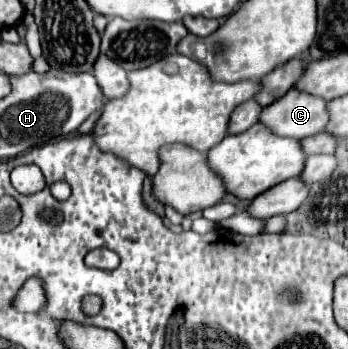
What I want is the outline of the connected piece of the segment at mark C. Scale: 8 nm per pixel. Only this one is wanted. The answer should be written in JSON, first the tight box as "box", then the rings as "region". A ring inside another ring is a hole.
{"box":[262,88,328,138],"region":[[[298,88],[288,90],[276,104],[264,108],[262,116],[262,124],[272,128],[272,132],[292,138],[320,134],[326,130],[328,120],[328,102]]]}

